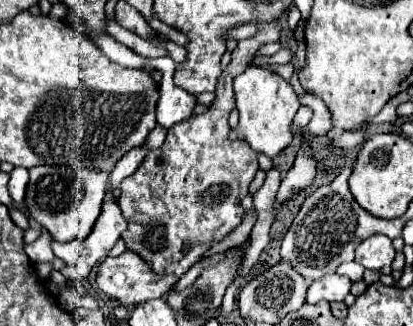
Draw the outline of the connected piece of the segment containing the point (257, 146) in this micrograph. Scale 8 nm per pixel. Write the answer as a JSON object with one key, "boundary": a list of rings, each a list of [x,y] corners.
{"boundary":[[[251,66],[243,74],[235,78],[235,100],[237,100],[237,112],[239,112],[239,124],[231,130],[231,140],[243,140],[251,146],[251,150],[261,152],[269,158],[275,158],[279,152],[283,152],[291,140],[291,124],[299,110],[299,100],[295,90],[289,82],[285,82],[281,76],[263,70],[259,66]]]}

